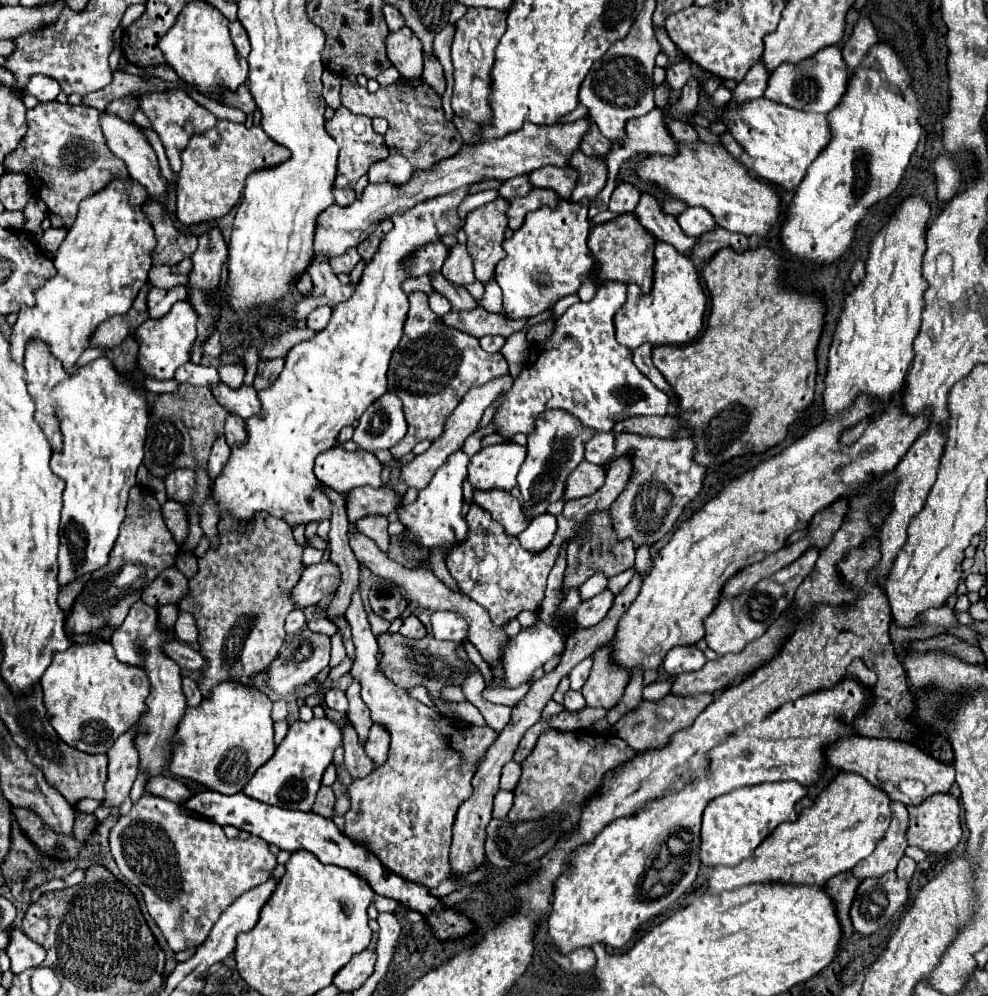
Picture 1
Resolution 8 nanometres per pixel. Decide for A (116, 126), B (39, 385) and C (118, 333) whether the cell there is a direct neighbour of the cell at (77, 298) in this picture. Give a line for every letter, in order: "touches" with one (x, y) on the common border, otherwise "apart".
A: touches (142, 185)
B: touches (49, 348)
C: touches (116, 314)

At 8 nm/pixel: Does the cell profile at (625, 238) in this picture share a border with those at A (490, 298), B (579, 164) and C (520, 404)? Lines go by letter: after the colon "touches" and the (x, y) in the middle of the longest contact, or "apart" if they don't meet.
A: apart
B: apart
C: touches (613, 281)

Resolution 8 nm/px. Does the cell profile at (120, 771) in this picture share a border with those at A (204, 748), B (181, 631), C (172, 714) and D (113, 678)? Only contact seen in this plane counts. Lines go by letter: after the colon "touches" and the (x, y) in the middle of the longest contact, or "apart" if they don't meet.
A: apart
B: apart
C: touches (137, 751)
D: touches (117, 738)

